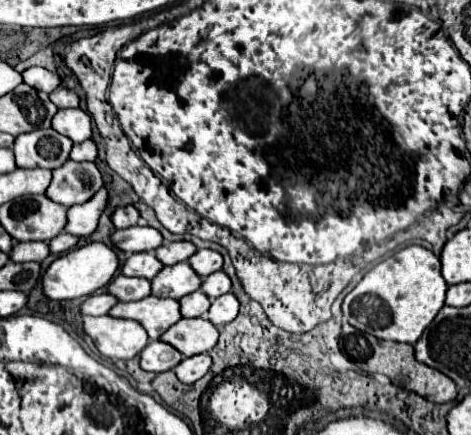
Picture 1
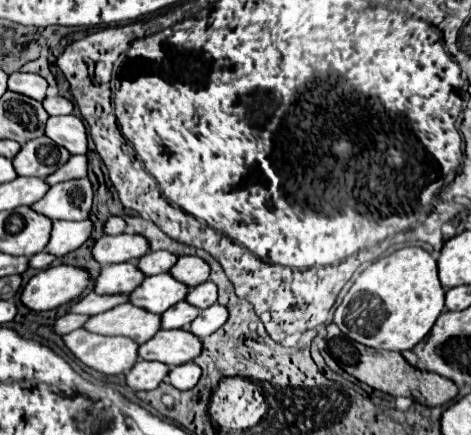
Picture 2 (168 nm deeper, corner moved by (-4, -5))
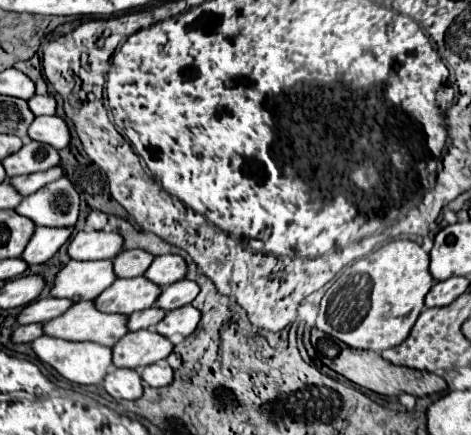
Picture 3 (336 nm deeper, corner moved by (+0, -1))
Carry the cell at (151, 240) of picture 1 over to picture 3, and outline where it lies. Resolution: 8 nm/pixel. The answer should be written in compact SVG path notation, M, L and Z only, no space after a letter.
M82 230L68 246L74 260L114 260L122 250L124 238L110 230Z

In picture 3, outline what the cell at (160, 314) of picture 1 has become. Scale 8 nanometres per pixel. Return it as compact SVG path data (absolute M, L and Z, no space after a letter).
M80 300L76 302L68 312L64 312L62 316L50 320L44 324L44 334L48 336L56 336L56 338L64 338L64 340L92 340L92 342L100 342L104 346L112 346L116 344L116 340L120 340L122 336L128 334L128 316L120 316L120 314L106 314L100 312L96 308L94 300Z

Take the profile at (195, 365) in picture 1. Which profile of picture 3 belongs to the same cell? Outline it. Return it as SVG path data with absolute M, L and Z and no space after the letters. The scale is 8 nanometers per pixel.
M158 362L158 364L150 364L148 368L142 370L142 380L154 388L160 386L168 386L174 380L174 368L168 366L166 362Z

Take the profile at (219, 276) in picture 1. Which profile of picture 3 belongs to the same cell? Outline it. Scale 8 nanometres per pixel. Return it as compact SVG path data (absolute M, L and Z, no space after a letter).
M178 280L170 286L166 286L160 294L160 298L156 300L156 306L164 308L164 310L174 310L174 308L182 308L186 304L192 304L192 300L200 294L200 286L192 280Z

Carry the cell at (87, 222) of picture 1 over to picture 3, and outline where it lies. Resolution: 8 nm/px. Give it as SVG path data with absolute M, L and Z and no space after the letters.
M38 226L22 258L28 260L28 264L42 264L50 260L60 250L60 246L68 242L72 230L74 228L40 228Z

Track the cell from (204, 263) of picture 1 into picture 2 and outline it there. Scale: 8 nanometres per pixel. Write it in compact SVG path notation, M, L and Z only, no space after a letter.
M180 256L168 272L172 278L186 284L188 288L194 288L200 282L206 282L210 276L208 264L204 260L200 260L198 256Z

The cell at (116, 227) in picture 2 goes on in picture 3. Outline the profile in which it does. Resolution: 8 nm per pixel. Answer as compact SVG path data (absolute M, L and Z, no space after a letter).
M90 212L86 224L92 228L92 230L104 230L108 226L108 216L104 212Z

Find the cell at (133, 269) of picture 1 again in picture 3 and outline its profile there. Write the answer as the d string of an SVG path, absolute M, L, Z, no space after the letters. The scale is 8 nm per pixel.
M70 260L56 276L50 294L56 298L94 300L116 280L118 276L116 272L112 272L112 260L98 260L98 262Z

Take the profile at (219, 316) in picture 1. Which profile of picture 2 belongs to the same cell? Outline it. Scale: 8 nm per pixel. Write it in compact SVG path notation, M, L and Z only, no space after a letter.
M212 304L210 308L200 310L200 314L192 320L192 324L186 328L188 332L192 332L198 338L206 338L212 332L216 332L216 328L220 328L220 324L224 324L228 312L224 306L220 304Z

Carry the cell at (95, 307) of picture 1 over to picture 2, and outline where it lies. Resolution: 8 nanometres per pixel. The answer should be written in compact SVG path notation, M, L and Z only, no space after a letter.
M72 314L60 316L60 318L54 322L54 334L64 336L64 334L80 328L80 324L82 324L84 320L88 320L88 316L72 316Z

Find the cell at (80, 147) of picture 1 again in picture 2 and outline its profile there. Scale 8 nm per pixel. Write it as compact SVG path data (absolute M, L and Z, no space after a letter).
M70 156L70 160L58 168L54 174L46 178L48 186L54 186L56 182L66 182L66 180L76 180L76 178L86 178L88 166L86 166L86 156Z

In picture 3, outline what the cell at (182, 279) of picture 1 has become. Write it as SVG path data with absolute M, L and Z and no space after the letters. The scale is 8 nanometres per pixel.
M142 276L130 278L130 280L116 280L116 284L112 284L108 288L108 292L102 292L96 298L96 304L100 310L104 312L112 312L112 314L132 314L138 310L146 310L152 308L156 304L156 296L160 296L160 286L152 284L152 280L144 280Z

